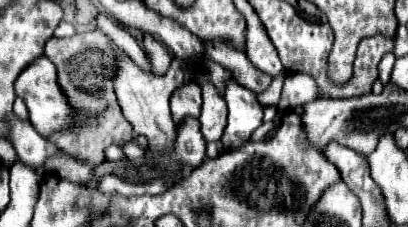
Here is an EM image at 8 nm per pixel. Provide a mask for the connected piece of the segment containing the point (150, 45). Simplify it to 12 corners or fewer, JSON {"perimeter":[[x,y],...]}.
{"perimeter":[[144,35],[144,51],[152,73],[164,75],[172,61],[162,43]]}

